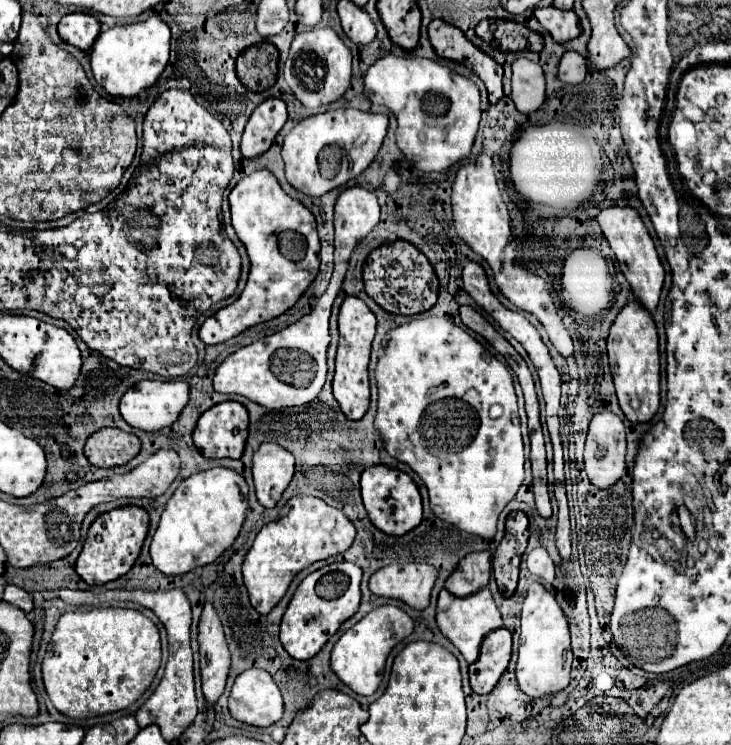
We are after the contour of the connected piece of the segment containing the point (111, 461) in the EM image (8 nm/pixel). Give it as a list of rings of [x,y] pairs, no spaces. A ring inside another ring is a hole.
[[[100,429],[88,437],[84,453],[96,467],[126,465],[140,453],[140,439],[122,429]]]

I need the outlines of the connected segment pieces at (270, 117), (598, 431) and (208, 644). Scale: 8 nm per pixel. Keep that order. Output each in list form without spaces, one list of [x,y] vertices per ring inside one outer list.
[[[268,97],[264,103],[260,103],[254,113],[250,115],[250,121],[246,123],[240,151],[244,157],[256,157],[272,145],[274,137],[286,123],[286,103],[276,97]]]
[[[602,411],[594,415],[590,421],[586,447],[584,447],[584,469],[590,483],[598,489],[608,489],[614,483],[618,483],[626,473],[624,455],[626,455],[626,435],[624,435],[622,419],[612,411]]]
[[[212,603],[204,605],[198,625],[198,645],[200,645],[200,667],[202,667],[202,691],[206,701],[214,705],[226,687],[230,653],[220,619]]]

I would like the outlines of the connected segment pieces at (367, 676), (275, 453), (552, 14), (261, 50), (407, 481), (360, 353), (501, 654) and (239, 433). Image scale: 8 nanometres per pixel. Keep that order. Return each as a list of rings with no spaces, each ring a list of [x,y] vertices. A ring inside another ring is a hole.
[[[384,605],[370,611],[362,621],[358,621],[352,629],[348,629],[332,649],[332,671],[338,675],[342,683],[346,683],[358,695],[372,695],[380,681],[386,665],[386,657],[390,651],[412,633],[412,619],[394,605]]]
[[[262,443],[254,453],[252,473],[260,505],[272,509],[294,475],[294,455],[276,443]]]
[[[542,7],[534,11],[534,17],[558,43],[566,43],[580,35],[580,21],[574,11],[560,11],[556,7]]]
[[[268,41],[244,49],[236,59],[238,79],[250,91],[264,91],[272,87],[276,83],[276,71],[278,71],[278,49]]]
[[[374,465],[374,467],[368,467],[362,471],[360,487],[362,487],[362,501],[364,501],[364,507],[368,511],[372,525],[378,527],[380,531],[384,531],[386,535],[400,537],[420,525],[422,499],[420,499],[418,487],[406,473],[384,467],[384,465]]]
[[[346,297],[340,307],[340,345],[336,355],[336,373],[334,373],[334,397],[340,403],[342,413],[348,419],[362,419],[370,405],[370,385],[368,385],[368,361],[370,361],[370,345],[376,331],[376,317],[366,307],[366,303],[358,297]]]
[[[500,627],[486,635],[482,641],[480,657],[476,663],[470,665],[470,687],[476,693],[490,693],[502,673],[508,667],[512,653],[512,635],[508,629]]]
[[[236,401],[208,409],[196,425],[194,443],[204,457],[240,459],[248,437],[248,411]]]

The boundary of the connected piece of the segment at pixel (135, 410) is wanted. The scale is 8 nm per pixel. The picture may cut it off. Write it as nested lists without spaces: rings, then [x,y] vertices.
[[[140,381],[124,393],[120,401],[120,413],[124,421],[136,429],[158,431],[166,425],[172,425],[178,419],[180,411],[188,403],[188,397],[190,387],[186,381]]]

